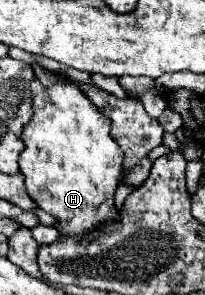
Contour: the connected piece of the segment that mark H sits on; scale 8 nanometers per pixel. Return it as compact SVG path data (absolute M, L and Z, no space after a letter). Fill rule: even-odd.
M36 77L30 83L32 93L32 107L34 115L30 123L24 127L20 139L24 141L24 151L20 153L20 173L26 179L28 195L36 201L40 209L60 219L58 231L60 235L84 235L86 231L96 229L100 223L116 219L116 207L114 207L114 191L122 177L122 161L124 153L120 151L118 143L110 135L110 123L108 117L104 117L92 101L80 91L78 85L72 81L60 77L52 87L44 87Z

